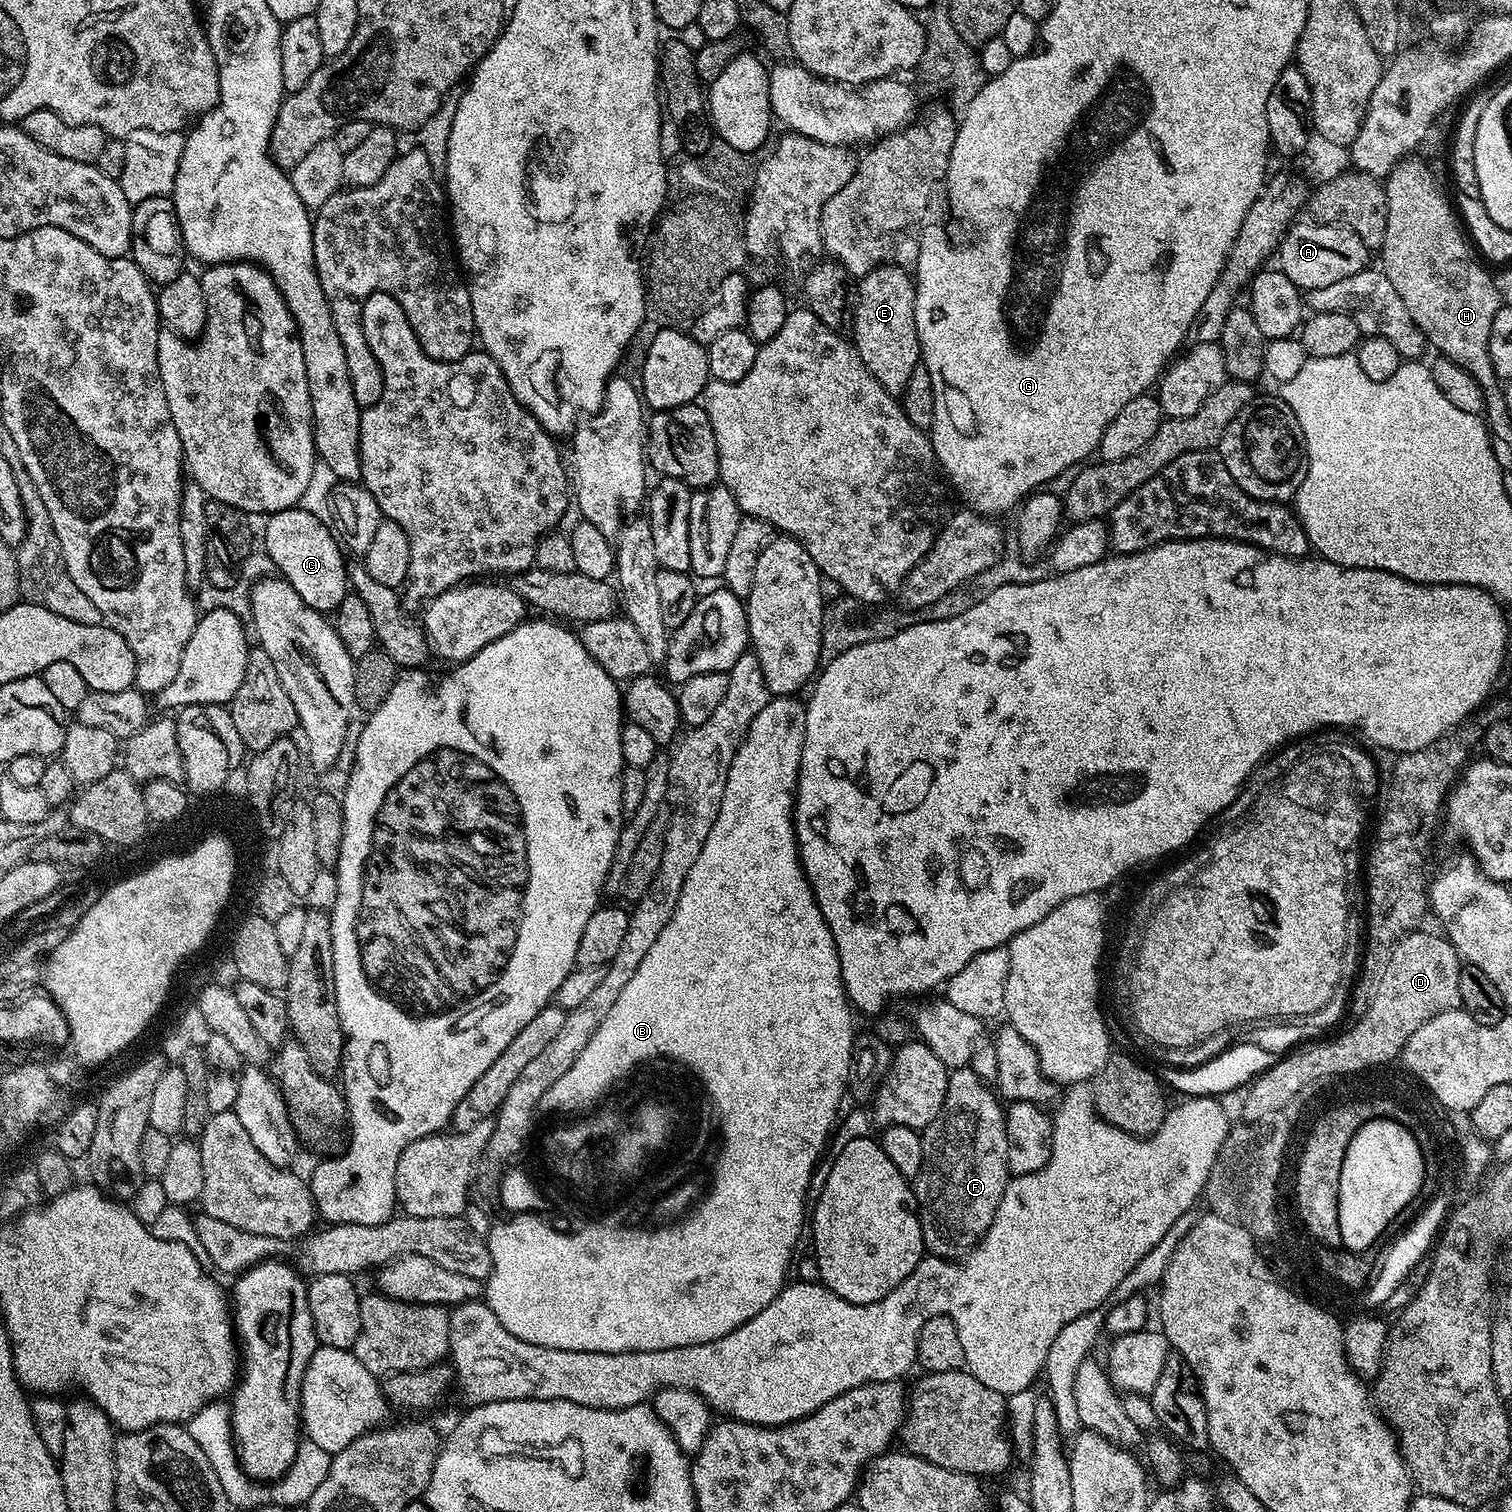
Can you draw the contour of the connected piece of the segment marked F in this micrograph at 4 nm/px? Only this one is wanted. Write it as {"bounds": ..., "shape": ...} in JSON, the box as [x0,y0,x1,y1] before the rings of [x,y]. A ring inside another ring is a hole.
{"bounds":[914,1070,1010,1257],"shape":[[[975,1070],[949,1071],[942,1110],[920,1132],[922,1170],[914,1177],[916,1211],[920,1213],[925,1249],[931,1255],[963,1257],[986,1234],[1010,1179],[1004,1117],[997,1093]]]}

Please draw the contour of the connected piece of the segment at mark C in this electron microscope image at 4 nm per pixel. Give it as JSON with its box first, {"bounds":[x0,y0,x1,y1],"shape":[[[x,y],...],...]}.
{"bounds":[262,506,349,614],"shape":[[[297,506],[271,513],[265,519],[267,522],[264,526],[264,544],[262,544],[262,548],[273,560],[277,573],[290,586],[294,587],[298,596],[312,609],[328,614],[335,611],[335,608],[341,604],[349,593],[348,565],[346,566],[344,562],[342,556],[344,552],[335,533],[331,533],[329,528],[316,515],[303,508],[302,506]]]}

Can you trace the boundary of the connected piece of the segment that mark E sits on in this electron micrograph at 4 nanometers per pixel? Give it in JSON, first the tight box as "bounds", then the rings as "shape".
{"bounds":[850,264,922,394],"shape":[[[882,264],[859,277],[850,336],[866,370],[893,394],[903,393],[906,382],[910,382],[910,374],[922,364],[920,339],[914,322],[915,301],[913,277],[894,264]]]}

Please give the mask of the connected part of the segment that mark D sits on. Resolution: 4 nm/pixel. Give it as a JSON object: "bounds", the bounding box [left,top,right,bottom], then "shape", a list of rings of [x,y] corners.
{"bounds":[1244,931,1461,1121],"shape":[[[1424,931],[1409,932],[1398,941],[1400,948],[1396,948],[1396,956],[1392,956],[1392,968],[1388,968],[1388,976],[1384,976],[1384,984],[1380,985],[1375,1004],[1372,1004],[1371,1012],[1368,1012],[1355,1031],[1341,1031],[1329,1040],[1313,1039],[1311,1042],[1301,1043],[1287,1054],[1281,1055],[1276,1064],[1247,1085],[1244,1092],[1248,1092],[1244,1096],[1245,1121],[1255,1121],[1278,1110],[1293,1097],[1296,1089],[1313,1077],[1361,1068],[1364,1064],[1386,1060],[1392,1053],[1403,1052],[1410,1034],[1414,1034],[1418,1026],[1426,1026],[1430,1018],[1461,1007],[1460,955],[1456,953],[1456,947],[1449,942],[1447,936],[1439,931]]]}

